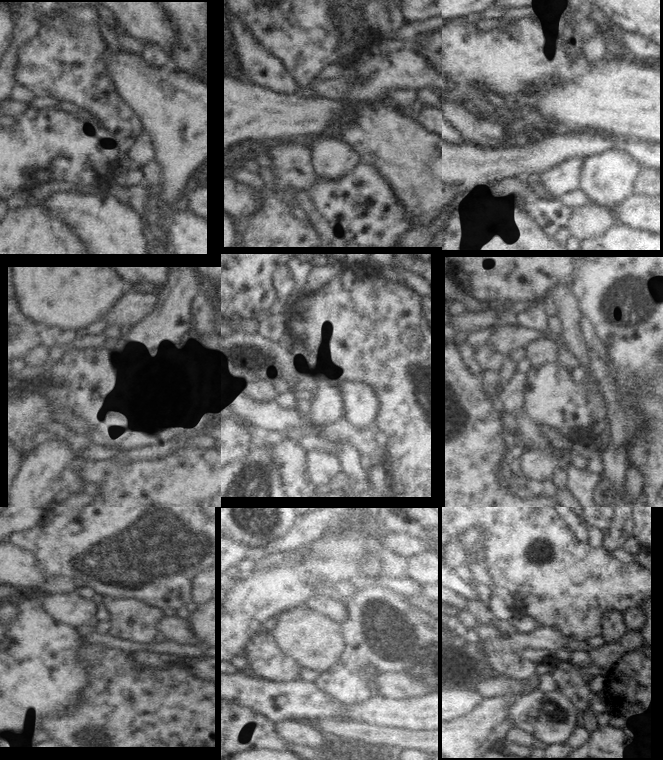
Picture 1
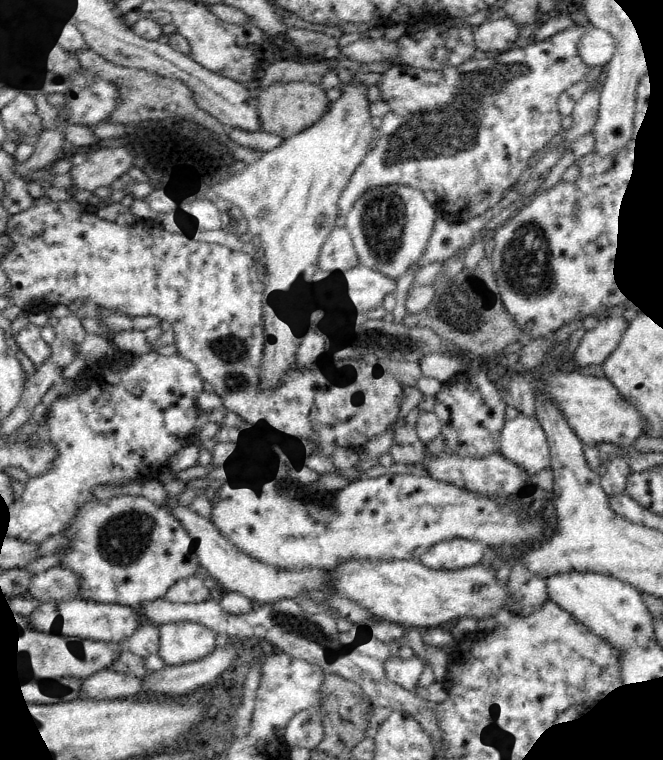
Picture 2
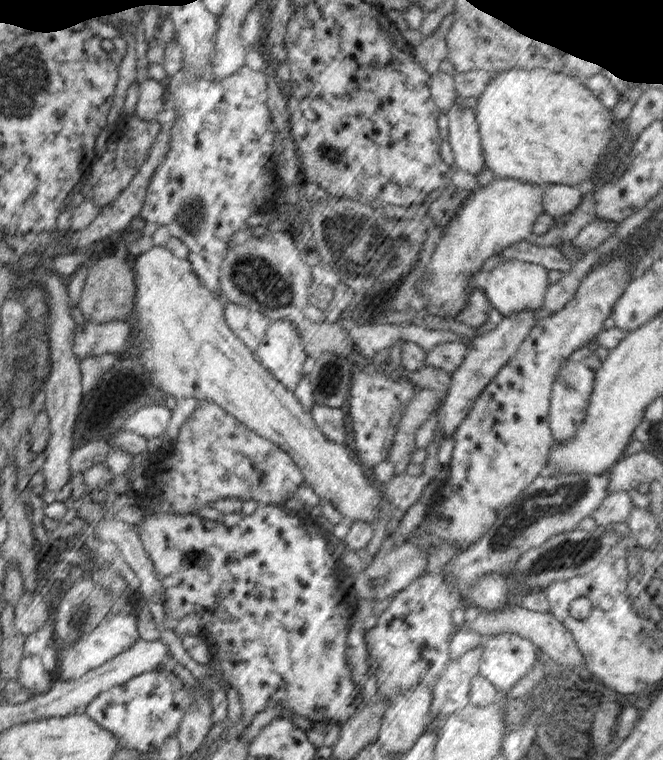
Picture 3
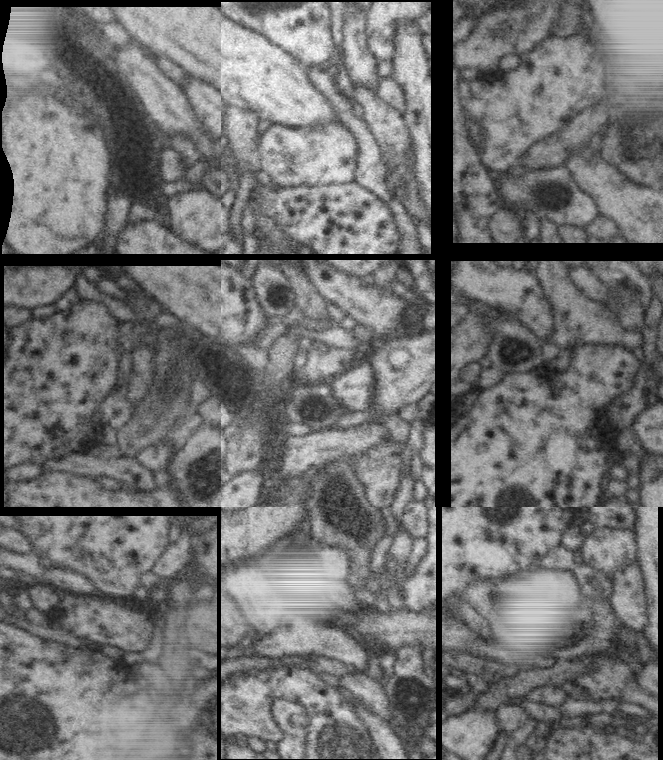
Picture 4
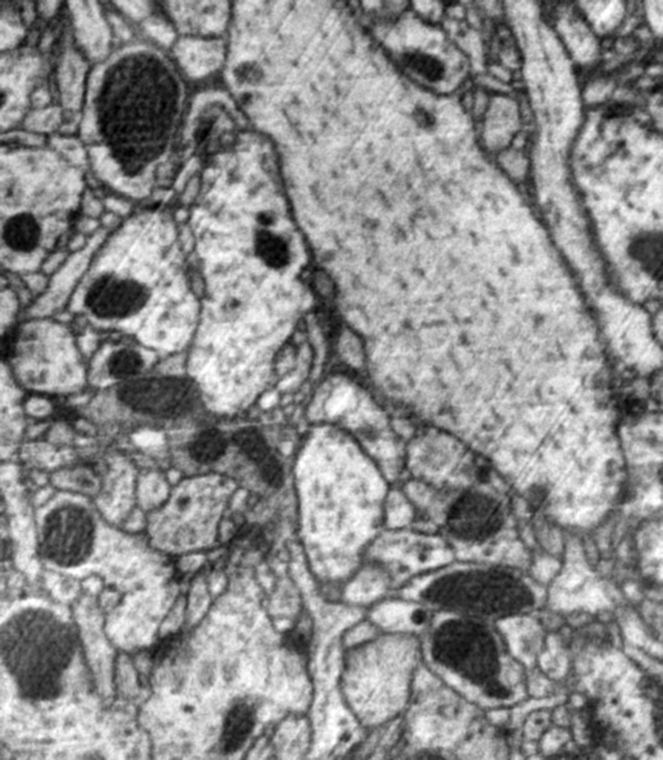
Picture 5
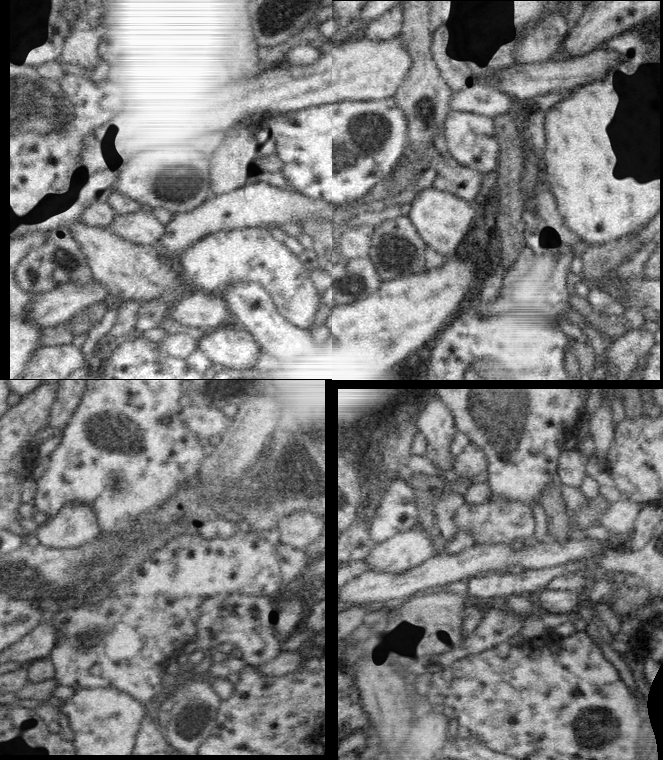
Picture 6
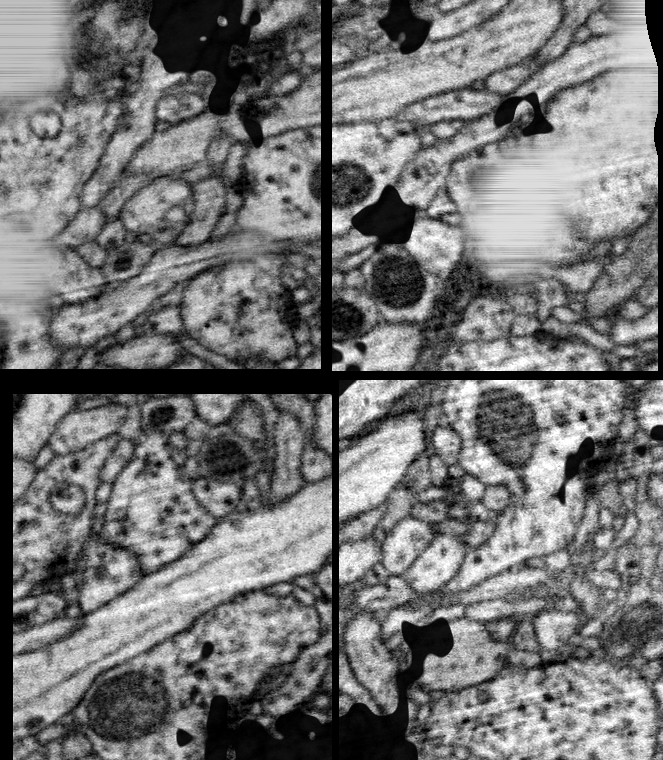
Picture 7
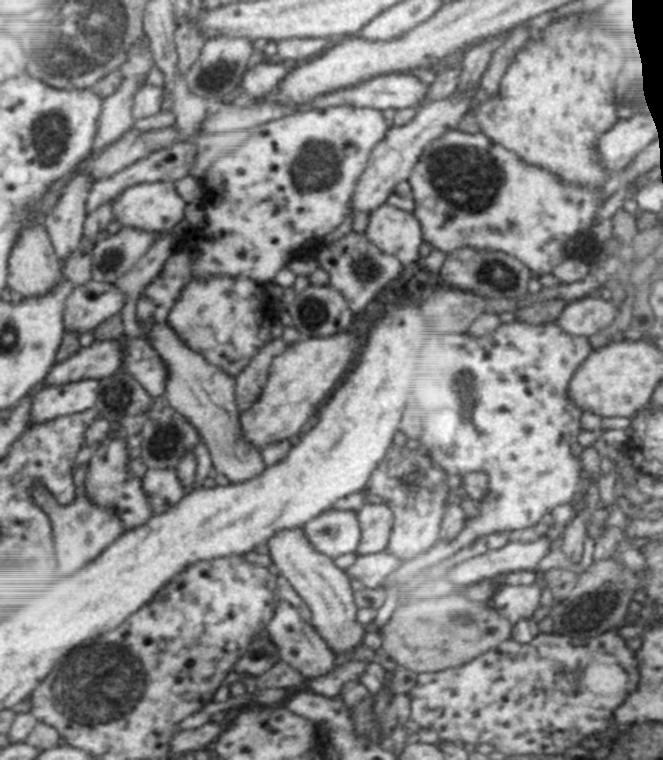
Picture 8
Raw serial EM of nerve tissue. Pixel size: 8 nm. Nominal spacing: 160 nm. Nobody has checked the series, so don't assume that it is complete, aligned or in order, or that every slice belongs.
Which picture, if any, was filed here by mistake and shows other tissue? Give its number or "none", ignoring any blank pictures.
5

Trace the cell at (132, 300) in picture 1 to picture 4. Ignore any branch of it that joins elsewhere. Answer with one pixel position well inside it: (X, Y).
(29, 287)

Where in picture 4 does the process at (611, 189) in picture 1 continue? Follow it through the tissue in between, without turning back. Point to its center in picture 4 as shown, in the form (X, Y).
(551, 193)

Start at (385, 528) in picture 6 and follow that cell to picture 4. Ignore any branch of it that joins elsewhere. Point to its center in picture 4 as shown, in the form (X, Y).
(239, 493)

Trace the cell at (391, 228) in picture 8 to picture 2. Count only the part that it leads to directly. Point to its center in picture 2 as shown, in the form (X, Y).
(524, 441)

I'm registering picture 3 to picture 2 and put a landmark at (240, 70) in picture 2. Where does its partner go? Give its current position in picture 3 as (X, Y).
(45, 324)

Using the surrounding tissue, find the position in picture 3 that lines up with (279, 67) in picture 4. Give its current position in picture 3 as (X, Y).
(660, 382)

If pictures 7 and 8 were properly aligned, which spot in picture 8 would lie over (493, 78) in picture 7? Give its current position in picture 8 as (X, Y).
(452, 62)

